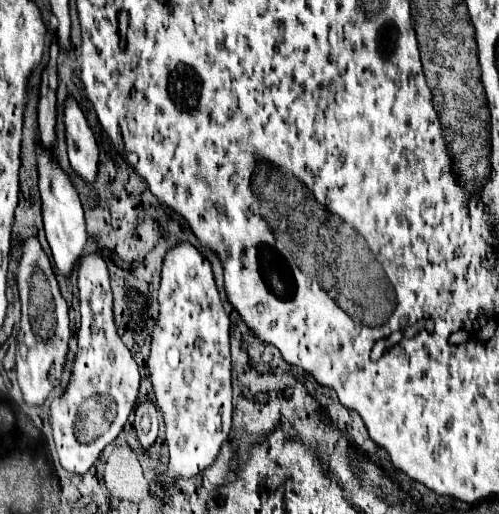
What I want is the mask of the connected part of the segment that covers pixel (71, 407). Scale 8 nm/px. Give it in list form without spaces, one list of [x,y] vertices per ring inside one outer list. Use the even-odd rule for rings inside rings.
[[[85,255],[77,267],[79,277],[79,305],[81,305],[81,329],[79,349],[73,363],[73,377],[67,391],[51,401],[51,427],[57,445],[57,453],[63,469],[83,475],[91,467],[91,445],[109,437],[117,437],[135,405],[139,391],[139,367],[117,335],[113,319],[113,293],[109,285],[107,265],[99,257]],[[113,371],[113,373],[103,373]]]

